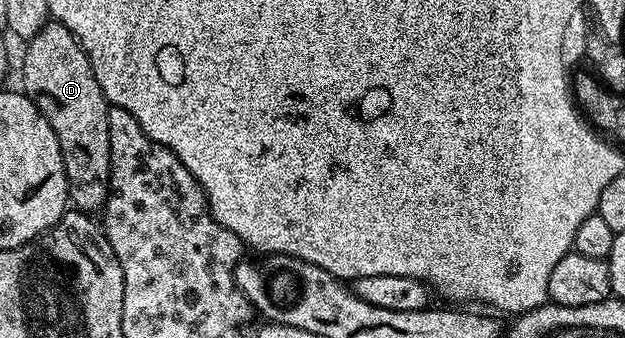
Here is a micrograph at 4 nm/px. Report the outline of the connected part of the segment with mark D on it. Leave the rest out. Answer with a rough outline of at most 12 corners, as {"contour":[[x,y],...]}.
{"contour":[[61,22],[28,39],[23,92],[59,140],[70,203],[109,199],[110,104]]}

